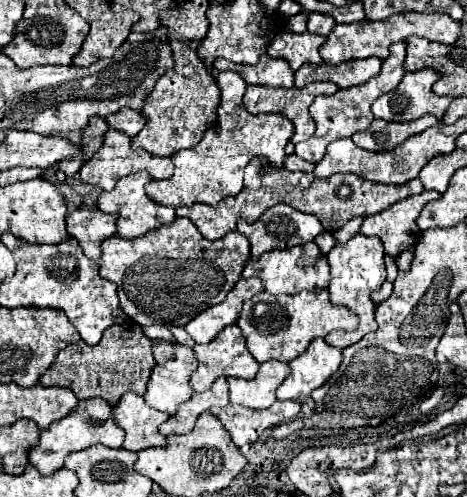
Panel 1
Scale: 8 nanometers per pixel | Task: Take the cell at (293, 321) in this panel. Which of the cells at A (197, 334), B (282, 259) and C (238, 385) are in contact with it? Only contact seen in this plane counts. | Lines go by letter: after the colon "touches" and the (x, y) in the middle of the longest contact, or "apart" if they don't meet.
A: touches (247, 301)
B: touches (295, 293)
C: touches (274, 360)

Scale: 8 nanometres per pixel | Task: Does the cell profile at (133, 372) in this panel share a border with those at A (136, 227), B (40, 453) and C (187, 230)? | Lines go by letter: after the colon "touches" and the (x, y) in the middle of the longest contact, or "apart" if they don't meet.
A: apart
B: touches (98, 397)
C: touches (136, 322)

